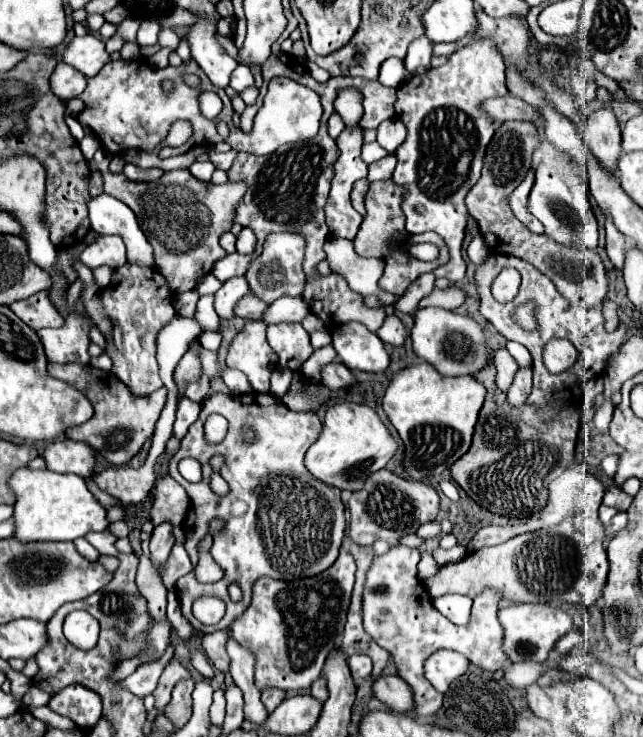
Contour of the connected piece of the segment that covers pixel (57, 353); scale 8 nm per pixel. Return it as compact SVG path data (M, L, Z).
M68 316L64 326L60 328L42 328L38 330L38 338L44 346L44 354L48 362L54 364L90 364L88 354L88 320L82 316Z

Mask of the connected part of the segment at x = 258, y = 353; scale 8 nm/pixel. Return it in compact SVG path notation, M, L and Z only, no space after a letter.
M256 320L244 324L228 348L226 364L230 368L240 368L248 376L254 392L268 392L270 374L276 366L276 354L266 342L264 322Z

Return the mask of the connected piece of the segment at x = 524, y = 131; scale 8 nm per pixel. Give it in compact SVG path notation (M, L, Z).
M518 120L504 122L496 130L492 142L488 144L480 180L472 186L472 190L466 196L468 214L478 222L480 232L486 244L490 244L488 248L492 252L496 254L504 252L530 262L534 268L538 268L544 276L548 276L554 282L556 290L566 298L568 304L602 308L608 296L608 278L598 252L566 248L552 242L552 238L548 238L546 234L540 236L532 234L520 220L514 218L514 214L506 204L508 194L526 178L532 162L532 152L536 146L538 146L538 132L532 122L518 122Z

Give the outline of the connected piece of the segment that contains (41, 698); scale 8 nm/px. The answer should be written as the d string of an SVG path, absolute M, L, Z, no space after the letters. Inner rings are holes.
M32 686L32 690L28 690L24 694L24 708L26 710L32 710L34 706L42 706L42 704L48 704L48 700L52 698L50 692L42 692L38 690L40 686Z

